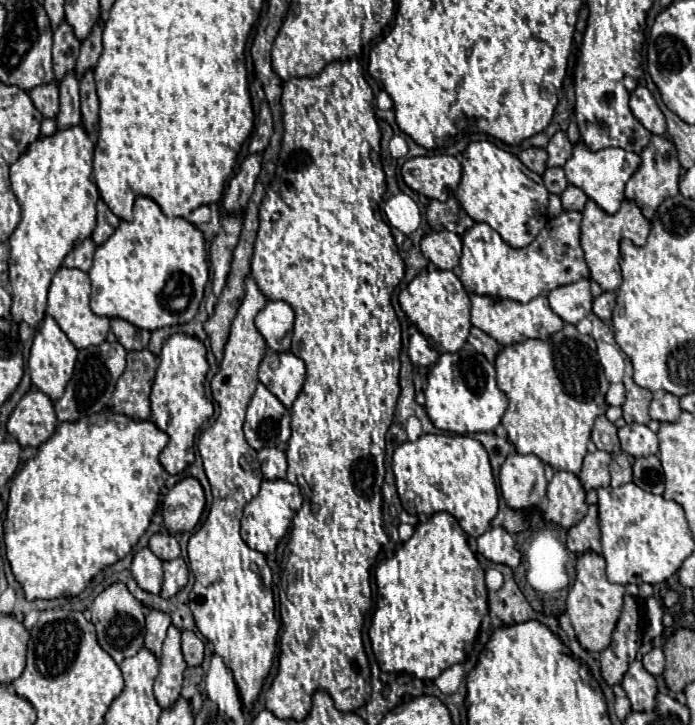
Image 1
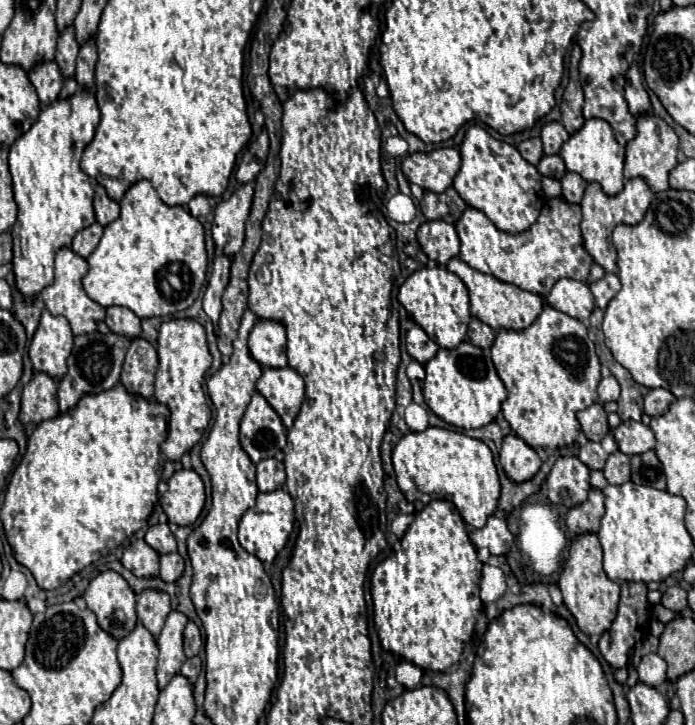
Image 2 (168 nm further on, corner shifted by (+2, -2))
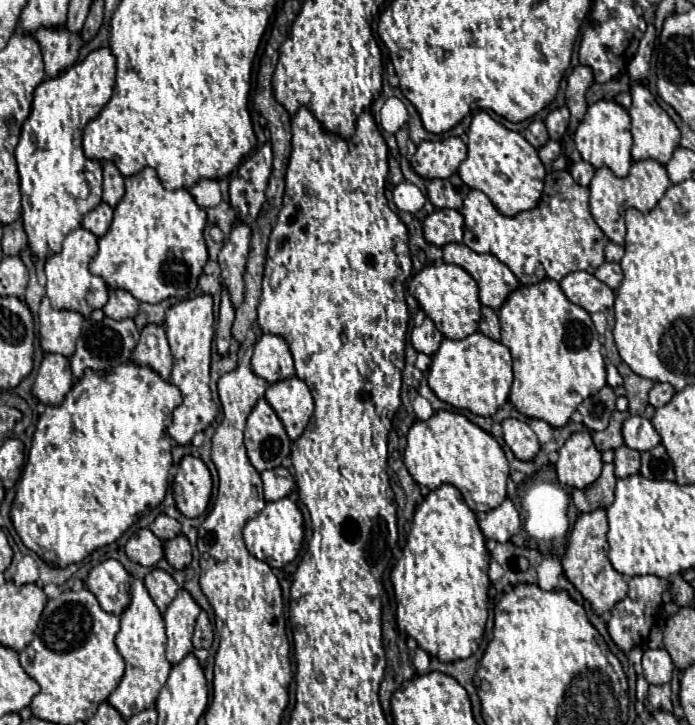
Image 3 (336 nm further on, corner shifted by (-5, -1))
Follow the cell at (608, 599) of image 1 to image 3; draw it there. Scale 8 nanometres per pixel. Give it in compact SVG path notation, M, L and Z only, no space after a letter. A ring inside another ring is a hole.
M598 508L594 512L580 514L572 534L568 538L566 552L562 556L562 566L564 574L568 580L580 590L580 594L592 604L596 614L604 614L614 608L616 602L620 602L628 594L628 584L626 578L616 572L608 560L608 542L606 542L606 532L608 532L608 520L606 520L606 510Z

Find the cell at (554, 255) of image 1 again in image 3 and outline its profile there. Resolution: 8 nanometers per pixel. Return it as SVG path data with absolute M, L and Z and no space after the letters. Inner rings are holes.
M548 170L538 206L516 216L500 214L484 192L470 190L460 210L464 216L464 244L474 252L494 254L522 284L536 284L544 278L562 280L570 272L594 272L598 268L594 276L616 290L622 282L622 268L618 262L604 262L604 248L610 240L594 222L588 198L590 190L574 182L568 170Z

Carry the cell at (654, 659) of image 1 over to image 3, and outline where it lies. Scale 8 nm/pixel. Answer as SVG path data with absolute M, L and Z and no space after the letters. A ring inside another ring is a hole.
M664 648L658 650L644 650L642 656L642 674L648 680L648 684L668 684L672 678L672 658Z

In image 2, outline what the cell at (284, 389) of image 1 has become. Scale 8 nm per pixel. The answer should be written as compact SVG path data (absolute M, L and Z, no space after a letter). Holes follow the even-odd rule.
M265 367L257 381L257 391L279 413L283 425L291 427L305 397L303 377L291 367Z

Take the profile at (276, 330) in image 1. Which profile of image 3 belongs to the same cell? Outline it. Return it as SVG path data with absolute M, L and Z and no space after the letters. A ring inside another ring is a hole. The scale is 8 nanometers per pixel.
M262 334L262 338L254 346L250 368L256 376L264 378L268 384L292 378L294 362L286 340L280 336Z

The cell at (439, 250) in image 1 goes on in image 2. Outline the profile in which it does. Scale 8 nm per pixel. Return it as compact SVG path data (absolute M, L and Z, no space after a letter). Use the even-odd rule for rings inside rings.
M427 221L417 231L417 241L421 249L433 259L439 267L447 267L447 263L459 255L459 237L451 223L445 221Z

